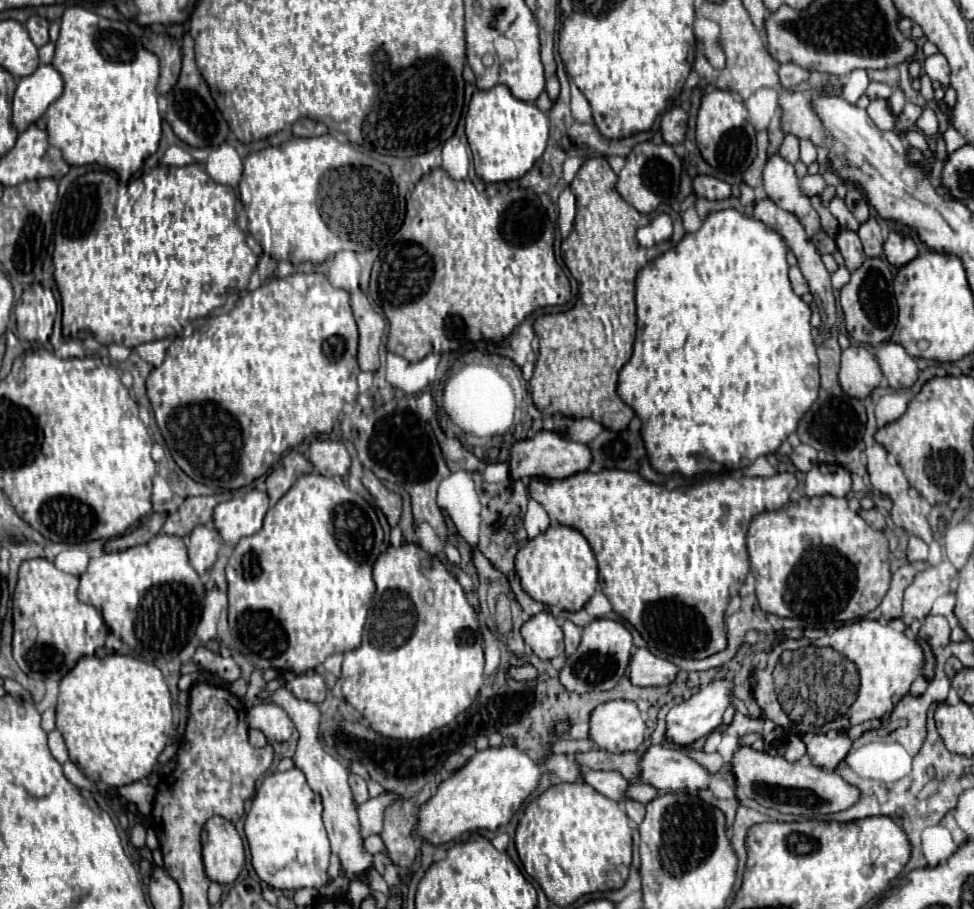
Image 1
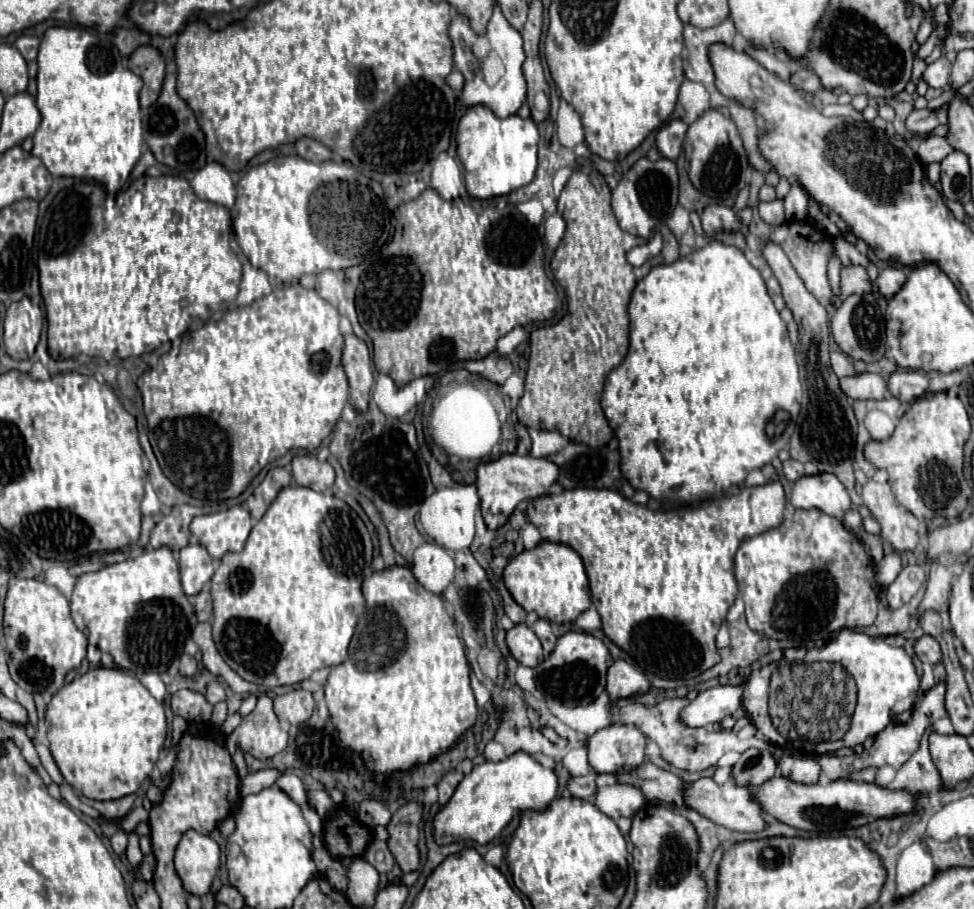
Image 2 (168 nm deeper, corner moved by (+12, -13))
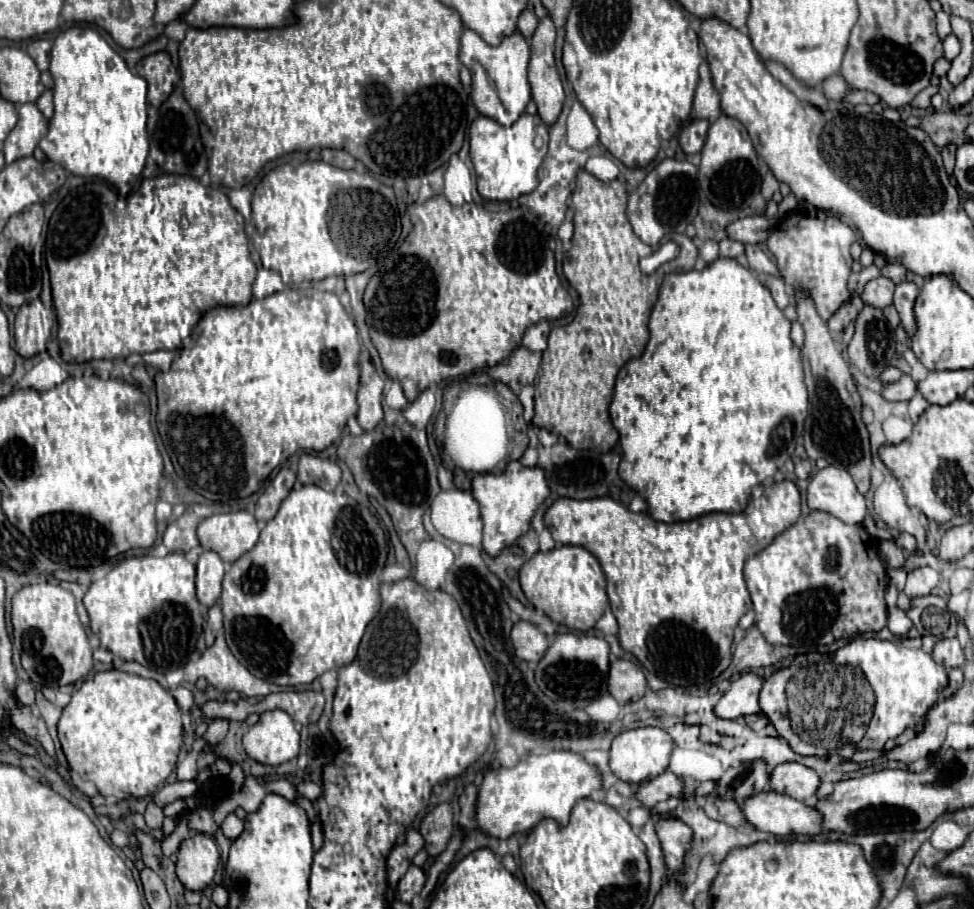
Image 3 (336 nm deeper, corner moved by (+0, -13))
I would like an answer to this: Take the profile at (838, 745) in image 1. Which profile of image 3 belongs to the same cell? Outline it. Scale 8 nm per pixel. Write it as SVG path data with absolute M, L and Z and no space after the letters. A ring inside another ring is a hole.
M787 762L779 764L769 772L769 786L775 792L785 792L787 796L793 796L795 800L809 800L817 788L819 788L819 776L811 768Z

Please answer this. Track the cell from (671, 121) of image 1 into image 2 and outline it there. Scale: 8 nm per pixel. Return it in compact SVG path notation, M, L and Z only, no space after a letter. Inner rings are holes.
M673 118L667 124L663 124L657 130L657 138L655 138L659 154L669 158L669 160L675 160L679 156L679 152L681 152L685 132L687 132L687 124L683 120Z

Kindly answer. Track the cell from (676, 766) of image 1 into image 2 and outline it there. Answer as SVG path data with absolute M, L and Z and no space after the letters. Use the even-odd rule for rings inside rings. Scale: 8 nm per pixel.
M699 778L695 782L685 782L685 792L689 792L689 808L701 816L737 832L759 832L765 826L765 812L751 798L749 788L735 784L717 784L713 778Z

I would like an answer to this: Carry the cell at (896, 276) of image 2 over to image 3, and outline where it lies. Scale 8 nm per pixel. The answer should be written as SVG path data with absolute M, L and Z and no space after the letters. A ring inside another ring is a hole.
M901 282L895 288L895 302L893 306L897 308L899 316L901 316L901 326L905 328L907 336L913 336L917 324L915 324L915 316L913 316L913 304L917 298L917 286L913 282Z

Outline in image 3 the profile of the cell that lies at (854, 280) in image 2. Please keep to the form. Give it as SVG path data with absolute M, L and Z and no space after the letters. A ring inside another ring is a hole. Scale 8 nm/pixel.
M875 278L871 280L863 294L861 294L861 300L869 306L875 306L875 308L885 308L885 306L891 306L893 304L893 292L895 292L895 284L889 280L889 278Z

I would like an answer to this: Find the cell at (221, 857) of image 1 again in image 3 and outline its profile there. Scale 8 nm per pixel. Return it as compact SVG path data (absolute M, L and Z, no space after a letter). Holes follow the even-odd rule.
M197 832L181 842L175 872L185 888L201 892L205 886L211 884L217 864L219 864L217 844L209 836Z

